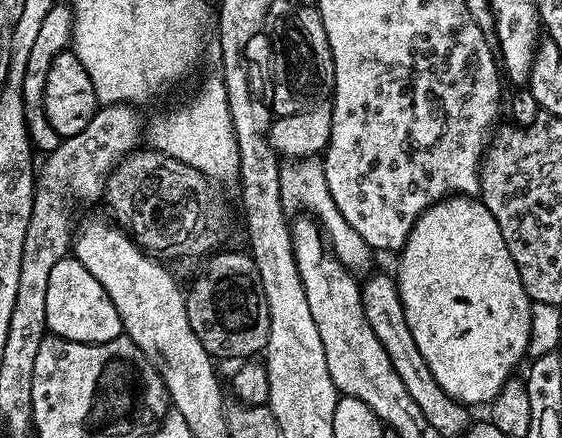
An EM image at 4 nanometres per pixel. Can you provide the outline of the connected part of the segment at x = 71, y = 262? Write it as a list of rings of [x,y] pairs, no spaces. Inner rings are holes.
[[[67,257],[56,261],[48,277],[48,305],[46,326],[49,334],[70,339],[73,343],[103,343],[123,334],[120,313],[112,305],[112,297],[104,293],[104,285],[84,269],[79,259]]]

